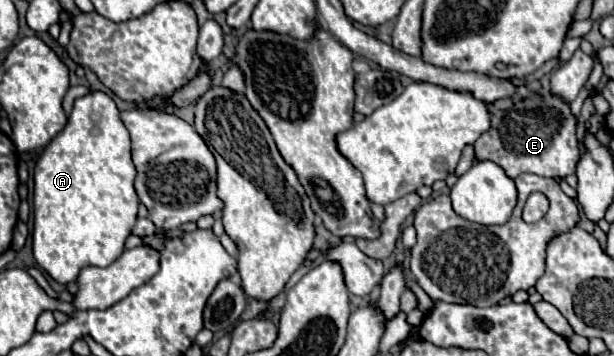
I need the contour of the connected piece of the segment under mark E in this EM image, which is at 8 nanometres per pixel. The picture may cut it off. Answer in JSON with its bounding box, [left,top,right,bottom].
[475,92,579,178]

